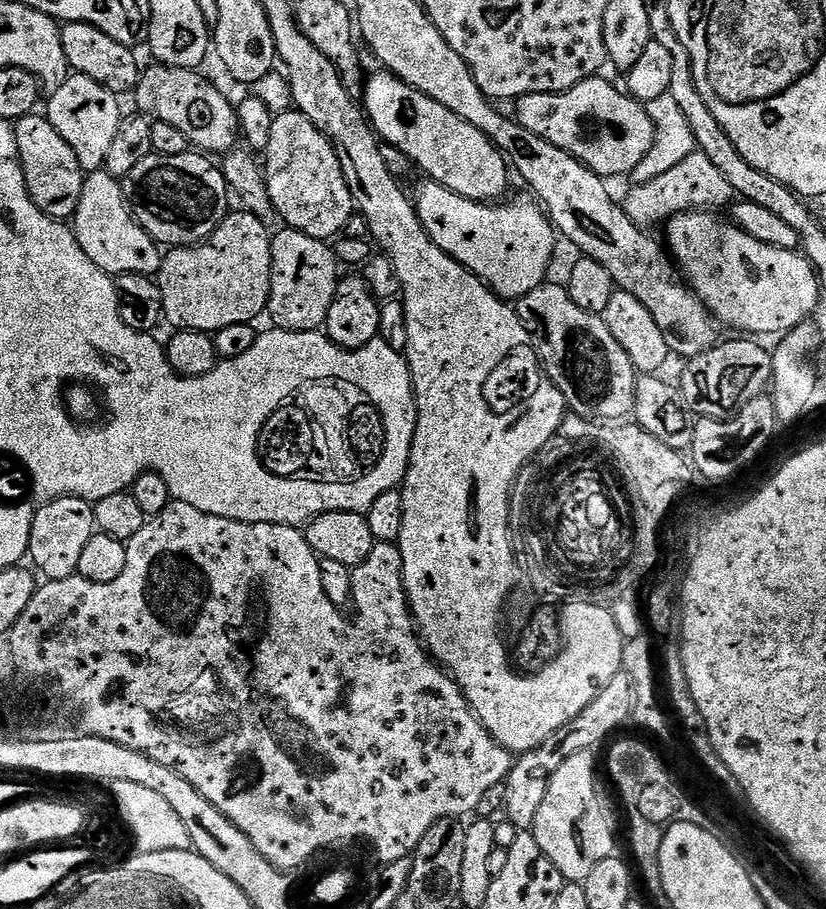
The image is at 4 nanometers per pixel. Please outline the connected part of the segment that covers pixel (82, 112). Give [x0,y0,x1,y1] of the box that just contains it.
[46,74,122,173]

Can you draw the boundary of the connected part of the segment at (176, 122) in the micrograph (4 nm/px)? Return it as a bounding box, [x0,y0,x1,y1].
[134,64,238,154]

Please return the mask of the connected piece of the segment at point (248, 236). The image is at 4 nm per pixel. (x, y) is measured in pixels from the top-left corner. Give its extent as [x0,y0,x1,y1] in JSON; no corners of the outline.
[158,210,272,334]

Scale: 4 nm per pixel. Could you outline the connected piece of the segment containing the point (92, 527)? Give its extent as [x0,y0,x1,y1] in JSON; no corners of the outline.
[28,498,97,581]

